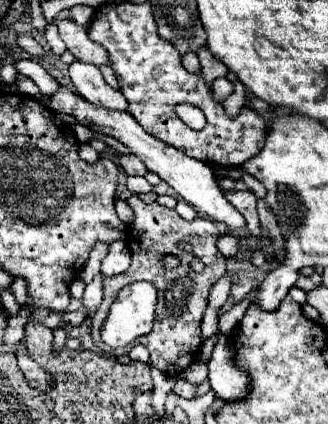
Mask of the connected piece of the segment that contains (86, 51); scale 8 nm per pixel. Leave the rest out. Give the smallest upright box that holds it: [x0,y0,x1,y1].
[57,18,109,66]

